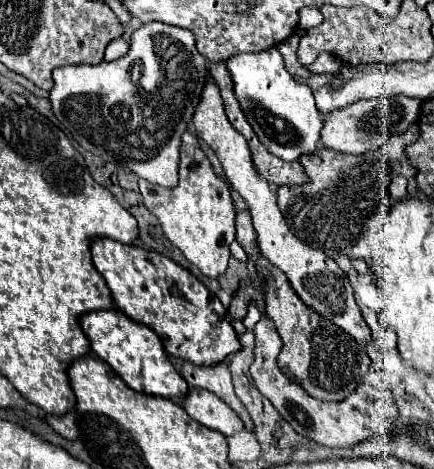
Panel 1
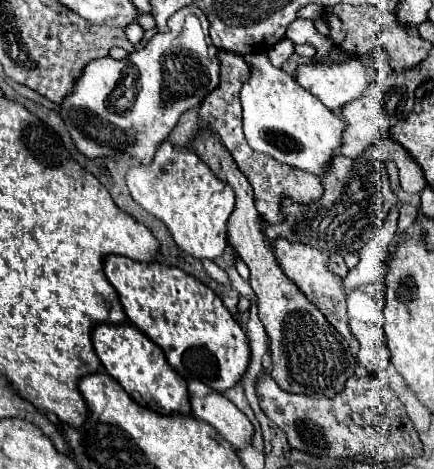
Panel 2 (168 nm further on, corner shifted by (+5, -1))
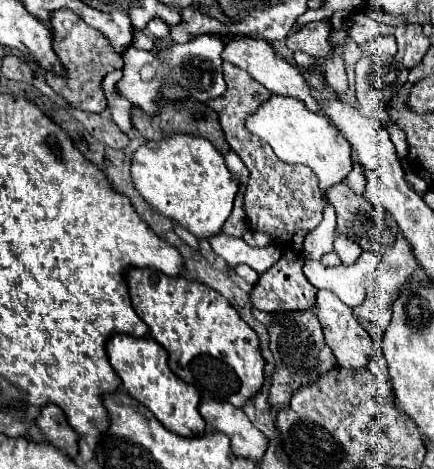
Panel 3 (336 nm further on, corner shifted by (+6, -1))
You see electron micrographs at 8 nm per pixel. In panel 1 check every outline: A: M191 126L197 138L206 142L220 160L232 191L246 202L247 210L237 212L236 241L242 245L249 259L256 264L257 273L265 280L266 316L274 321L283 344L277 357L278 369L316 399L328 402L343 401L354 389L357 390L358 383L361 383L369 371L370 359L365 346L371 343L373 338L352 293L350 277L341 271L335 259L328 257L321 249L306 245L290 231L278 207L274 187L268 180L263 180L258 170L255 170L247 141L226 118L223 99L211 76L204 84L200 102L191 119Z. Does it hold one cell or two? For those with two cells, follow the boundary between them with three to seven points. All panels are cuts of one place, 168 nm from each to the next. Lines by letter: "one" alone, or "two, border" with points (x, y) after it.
A: two, border (246, 210), (249, 212), (259, 254), (285, 276), (302, 301), (364, 347)

